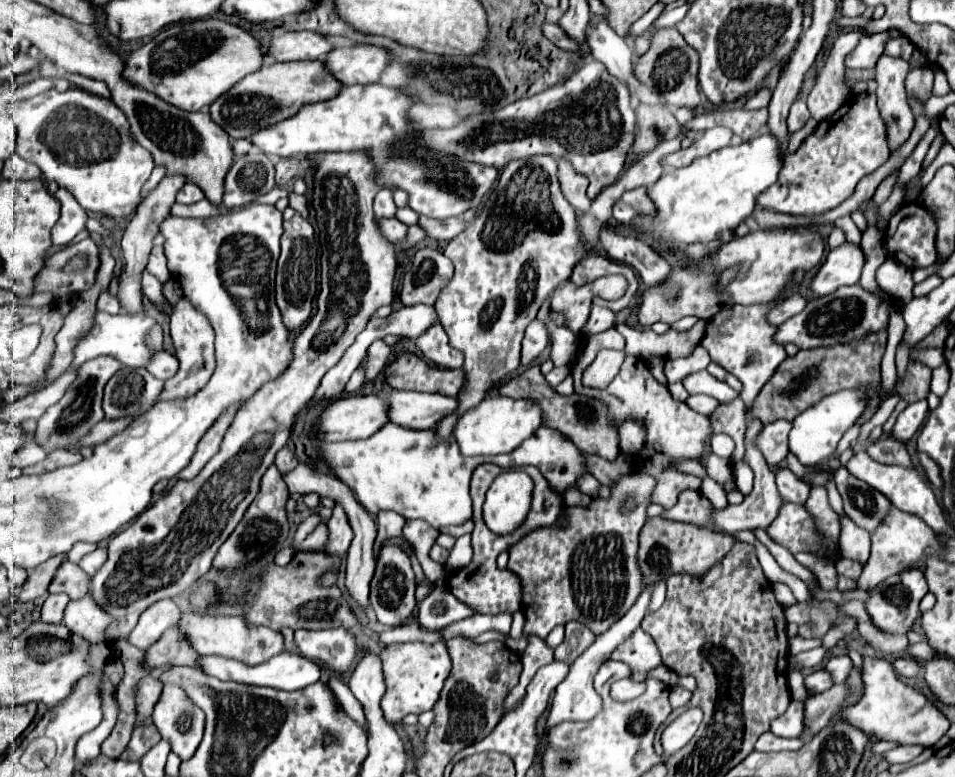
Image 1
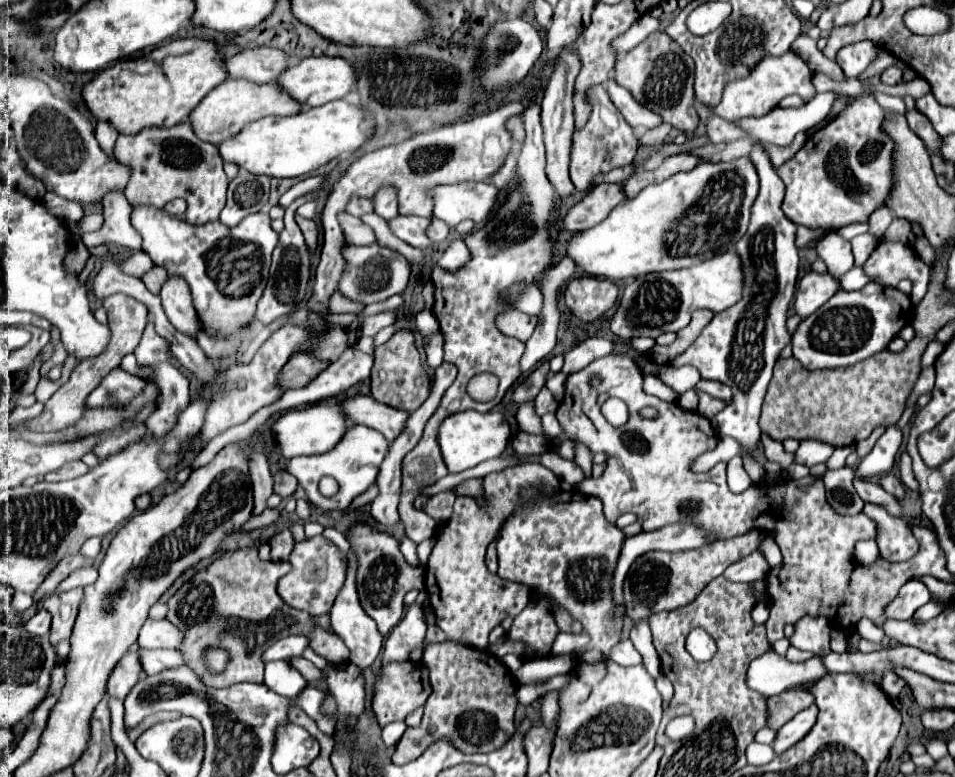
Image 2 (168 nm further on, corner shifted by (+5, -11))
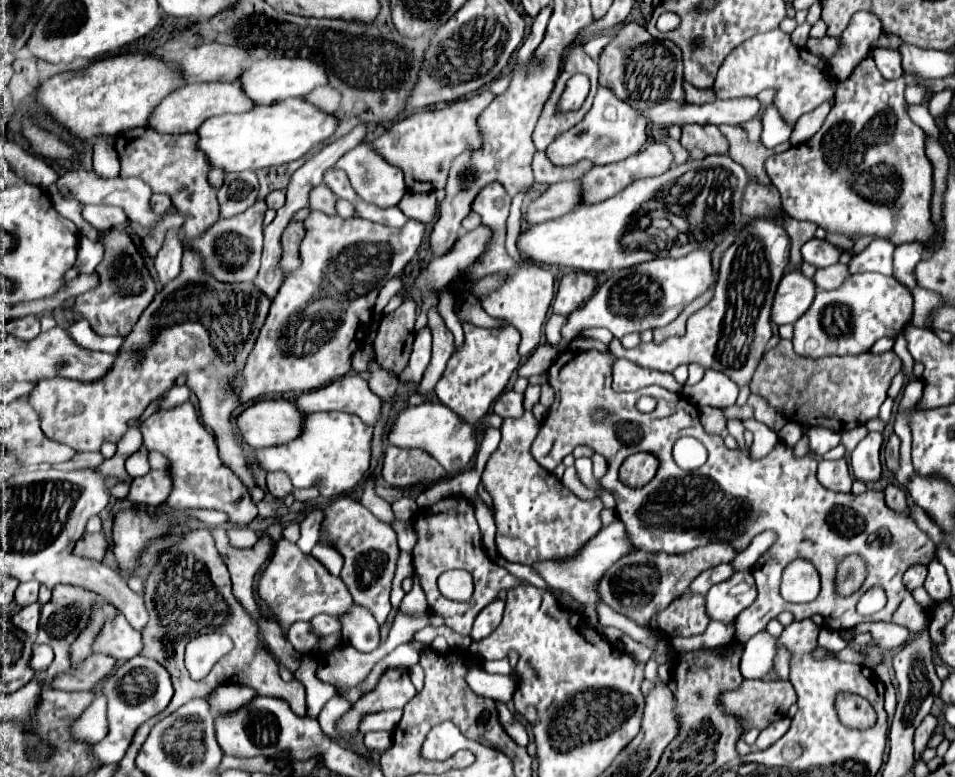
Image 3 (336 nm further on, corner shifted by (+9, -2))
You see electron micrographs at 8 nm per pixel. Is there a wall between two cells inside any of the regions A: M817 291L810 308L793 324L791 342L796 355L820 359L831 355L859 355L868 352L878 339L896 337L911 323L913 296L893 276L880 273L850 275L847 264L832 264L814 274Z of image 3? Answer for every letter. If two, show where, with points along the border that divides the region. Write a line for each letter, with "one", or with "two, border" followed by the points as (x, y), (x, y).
A: two, border (849, 274), (834, 289), (817, 289)

